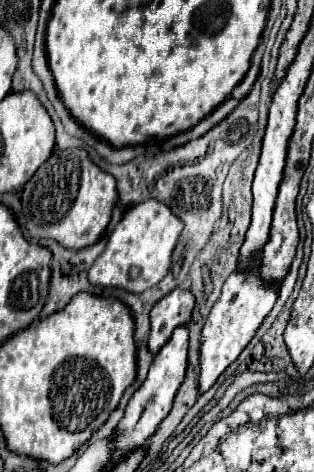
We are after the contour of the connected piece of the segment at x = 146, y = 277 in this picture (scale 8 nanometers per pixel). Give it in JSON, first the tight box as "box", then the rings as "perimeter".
{"box":[88,199,184,293],"perimeter":[[[148,199],[140,205],[130,207],[108,237],[104,253],[88,271],[88,279],[92,281],[92,285],[120,287],[130,293],[142,293],[144,289],[150,289],[152,285],[162,281],[162,277],[166,277],[172,263],[172,251],[182,233],[182,227],[184,225],[180,225],[180,219],[172,217],[172,213],[168,213],[168,207],[160,205],[160,201],[156,199]]]}

